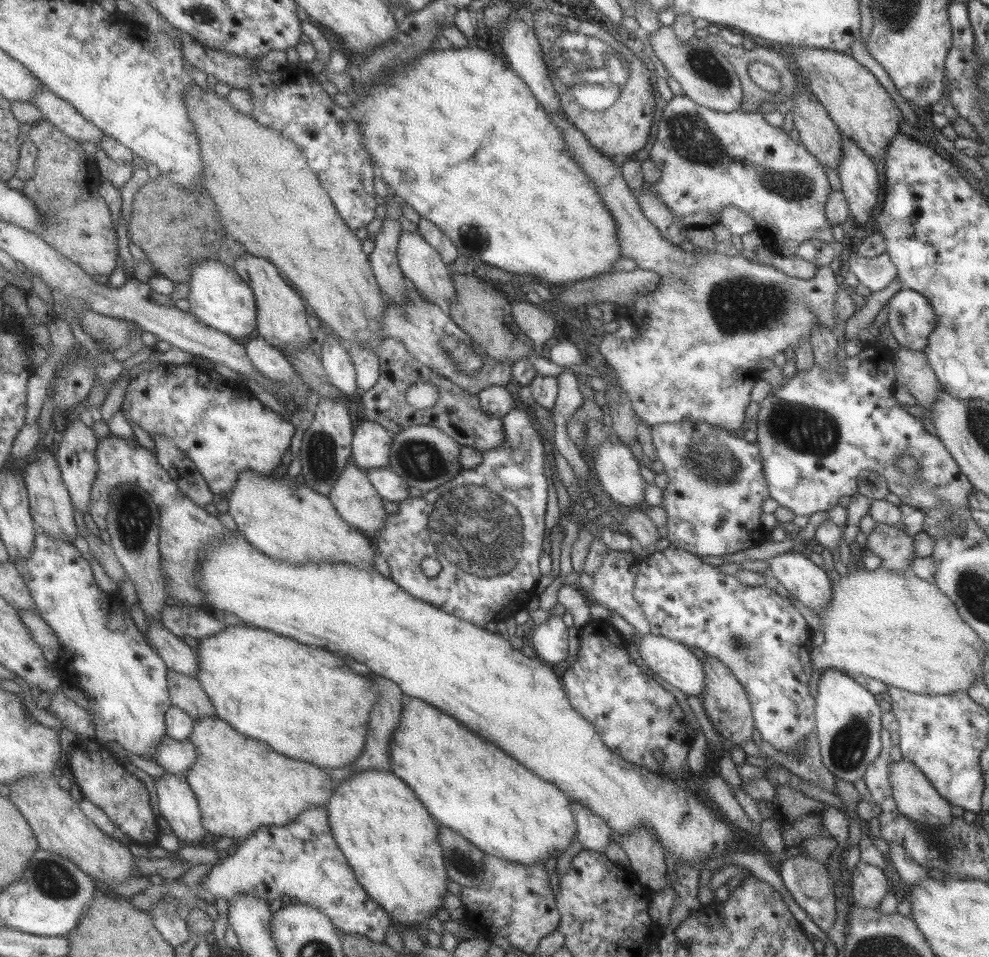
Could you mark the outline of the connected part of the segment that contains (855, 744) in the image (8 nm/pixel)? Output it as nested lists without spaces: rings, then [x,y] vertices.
[[[830,668],[820,674],[815,696],[815,736],[823,766],[837,779],[857,782],[866,766],[880,753],[881,710],[874,694],[850,678]]]

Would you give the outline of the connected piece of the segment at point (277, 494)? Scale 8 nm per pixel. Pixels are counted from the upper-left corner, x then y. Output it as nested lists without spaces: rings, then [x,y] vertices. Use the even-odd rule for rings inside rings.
[[[251,471],[239,473],[233,490],[227,498],[228,514],[233,518],[237,532],[242,534],[247,543],[261,554],[269,556],[275,562],[288,562],[293,566],[313,563],[344,562],[359,570],[373,570],[373,554],[370,538],[349,526],[335,510],[330,498],[311,490],[306,484],[295,484],[295,478],[283,476],[274,479],[272,475],[255,475]]]

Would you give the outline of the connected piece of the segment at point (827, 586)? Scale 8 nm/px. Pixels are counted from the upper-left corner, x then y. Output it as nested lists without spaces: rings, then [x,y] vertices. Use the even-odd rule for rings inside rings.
[[[807,552],[777,554],[768,558],[767,571],[788,594],[813,613],[826,608],[832,595],[831,580],[825,571],[809,561]]]

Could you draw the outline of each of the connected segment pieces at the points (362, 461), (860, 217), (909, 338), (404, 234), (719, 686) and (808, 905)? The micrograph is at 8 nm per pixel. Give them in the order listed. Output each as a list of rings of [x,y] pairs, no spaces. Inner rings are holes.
[[[372,420],[362,421],[352,435],[350,463],[365,472],[388,467],[393,435]]]
[[[850,138],[842,139],[842,155],[836,170],[848,211],[857,226],[863,226],[871,217],[877,202],[879,180],[871,160]]]
[[[900,288],[886,303],[887,323],[900,348],[921,352],[936,325],[929,301],[913,290]]]
[[[401,231],[396,246],[396,259],[406,280],[410,280],[418,293],[429,302],[438,303],[445,309],[456,299],[456,292],[448,266],[442,261],[440,254],[427,244],[415,231]]]
[[[709,656],[702,659],[705,686],[700,702],[704,708],[706,718],[711,721],[713,728],[723,740],[728,739],[735,745],[740,745],[748,740],[751,742],[754,720],[752,717],[748,694],[739,682],[733,677],[731,671],[716,658]]]
[[[793,852],[793,856],[785,859],[777,868],[783,880],[783,885],[795,900],[795,903],[807,913],[807,917],[824,933],[833,926],[836,917],[834,886],[826,867],[826,864]]]

